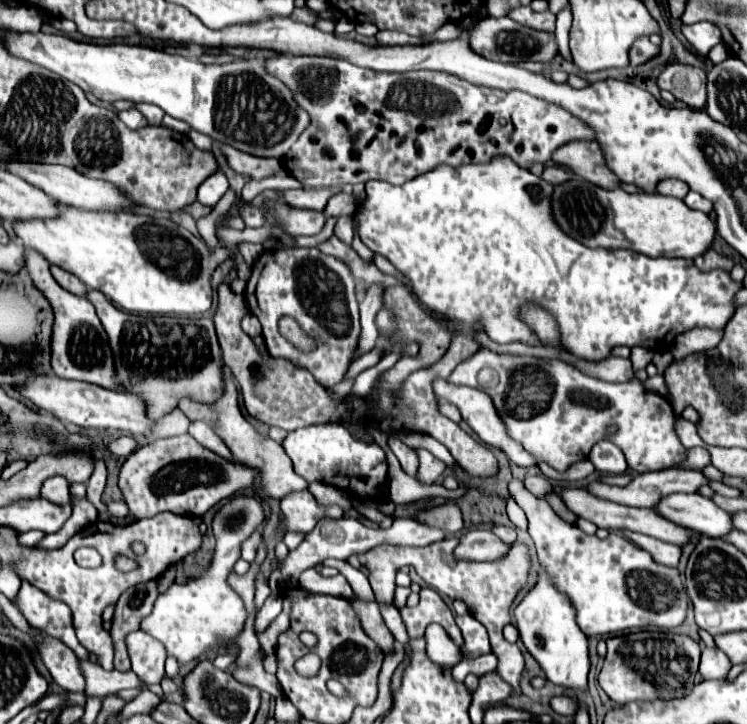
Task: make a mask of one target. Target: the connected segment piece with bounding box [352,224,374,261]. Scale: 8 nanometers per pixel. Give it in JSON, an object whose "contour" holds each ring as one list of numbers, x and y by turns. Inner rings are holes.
{"contour":[[355,224,352,247,353,249,355,249,355,251,357,251,357,254,361,257,361,259,363,259,364,261,373,261,374,253,362,243,361,239,358,236,357,227]]}

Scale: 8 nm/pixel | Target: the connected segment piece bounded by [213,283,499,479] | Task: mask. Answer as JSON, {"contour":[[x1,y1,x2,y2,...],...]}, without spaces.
{"contour":[[221,283,217,289,217,295,219,295,219,307,217,307,213,321,215,321,219,345,223,351,223,363,235,375,235,379,241,387,245,409,251,417,255,417,267,425,281,427,285,431,295,431,295,429,311,427,311,425,349,423,349,425,375,427,383,433,421,433,421,435,429,435,429,437,441,441,451,451,455,461,471,477,481,477,481,479,497,477,497,473,499,473,497,457,485,445,471,439,457,423,453,423,451,419,443,417,437,411,437,399,431,389,431,379,433,379,431,373,433,371,441,373,441,377,449,377,459,361,463,361,465,357,471,357,481,347,473,335,477,331,483,331,483,327,479,323,469,325,471,331,463,331,463,333,455,335,445,357,441,361,437,361,435,365,431,365,431,369,413,371,401,383,399,391,393,393,393,391,385,389,381,385,381,377,377,377,377,381,371,387,371,391,377,393,377,401,369,401,367,397,365,399,351,397,351,399,343,399,343,401,333,401,331,391,327,387,323,387,321,383,317,383,315,377,307,369,301,369,301,365,297,365,289,359,271,357,267,353,267,349,259,349,255,345,255,341,243,333,240,325,241,317,249,311,243,295,233,293,229,283]]}

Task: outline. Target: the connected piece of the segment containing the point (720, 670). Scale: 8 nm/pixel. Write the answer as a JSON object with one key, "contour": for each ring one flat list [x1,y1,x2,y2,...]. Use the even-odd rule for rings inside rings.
{"contour":[[705,647,701,651,699,673,703,675,703,679,723,679,727,675,729,667,731,667,731,663,725,657,725,653,721,653,721,649]]}

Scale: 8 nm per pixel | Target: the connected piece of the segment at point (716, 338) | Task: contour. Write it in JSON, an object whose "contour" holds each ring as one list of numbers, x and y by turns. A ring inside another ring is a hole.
{"contour":[[695,327,689,329,681,335,677,335,675,339,675,347,671,349,675,359,681,359,689,353,697,353,697,351,705,351,715,347,723,337,723,329,711,329,711,327]]}

